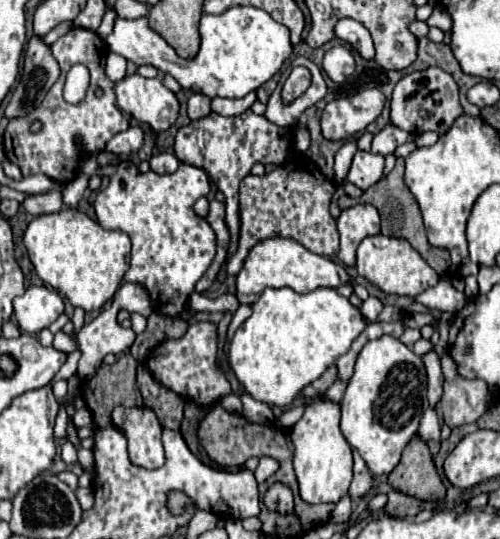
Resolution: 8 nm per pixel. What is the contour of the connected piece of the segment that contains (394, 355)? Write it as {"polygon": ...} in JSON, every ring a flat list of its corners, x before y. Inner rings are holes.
{"polygon":[[381,336,373,342,367,342,355,362,355,374,349,378,339,406,341,406,341,432,347,438,347,442,359,450,367,468,375,476,389,474,399,464,401,452,407,446,407,442,417,434,419,420,429,406,427,404,427,374,425,374,423,360,411,348,407,348,403,342,399,342,393,336]]}

